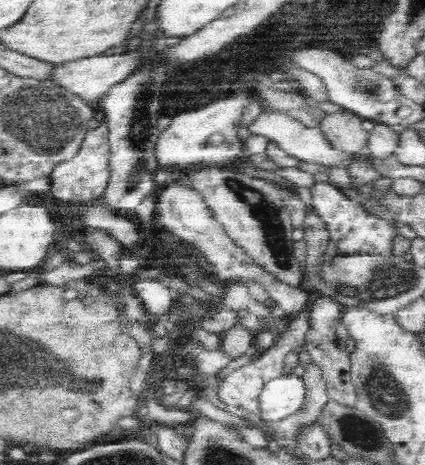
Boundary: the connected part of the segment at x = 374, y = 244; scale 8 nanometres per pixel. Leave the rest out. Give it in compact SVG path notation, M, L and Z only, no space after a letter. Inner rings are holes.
M316 182L310 189L315 213L325 225L329 239L344 254L392 254L392 239L397 231L385 221L368 215L355 201L350 201L343 192L334 185Z

